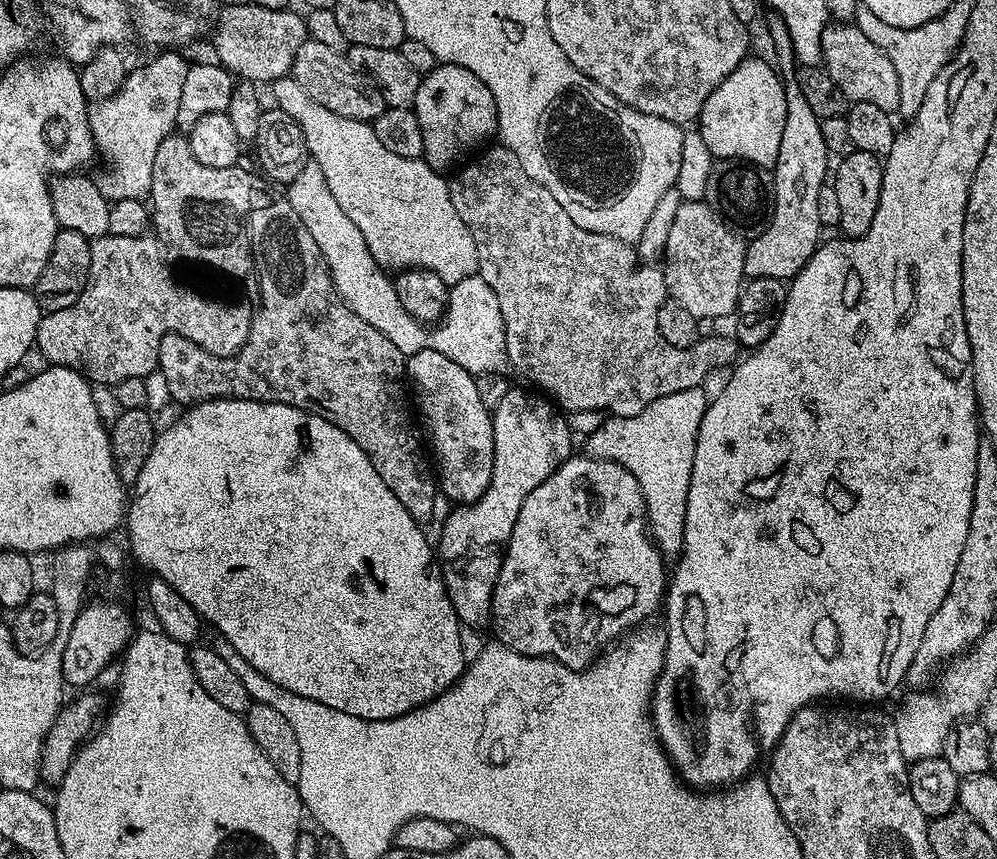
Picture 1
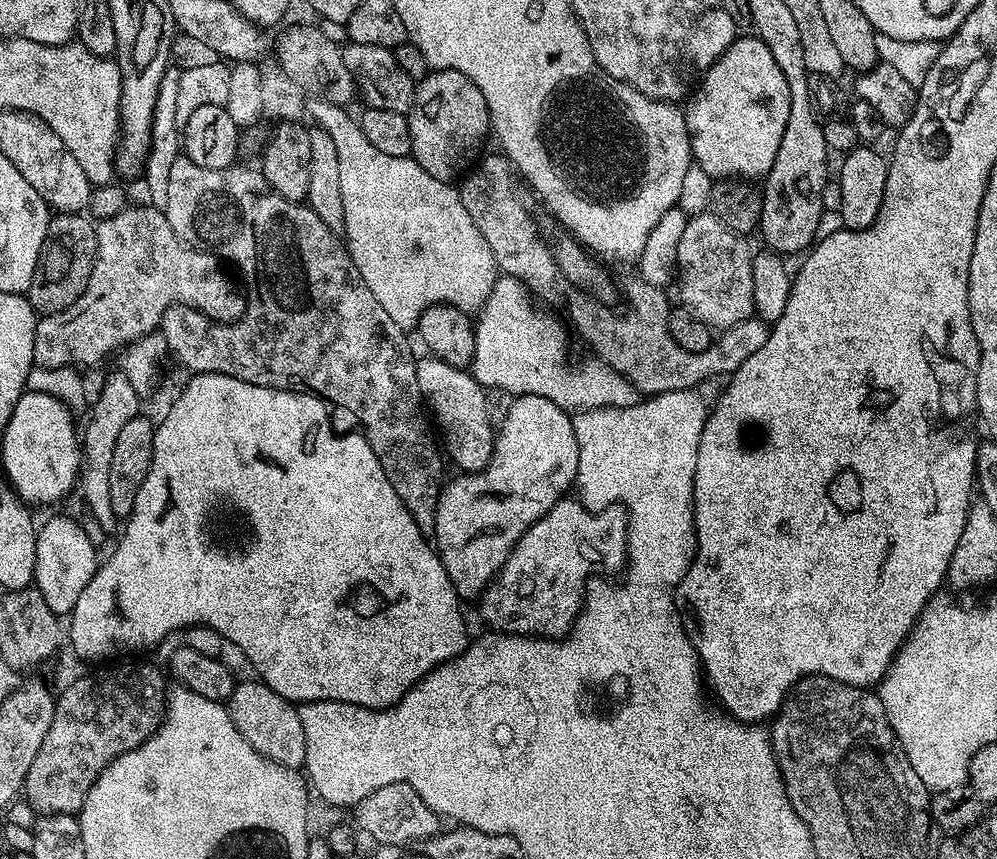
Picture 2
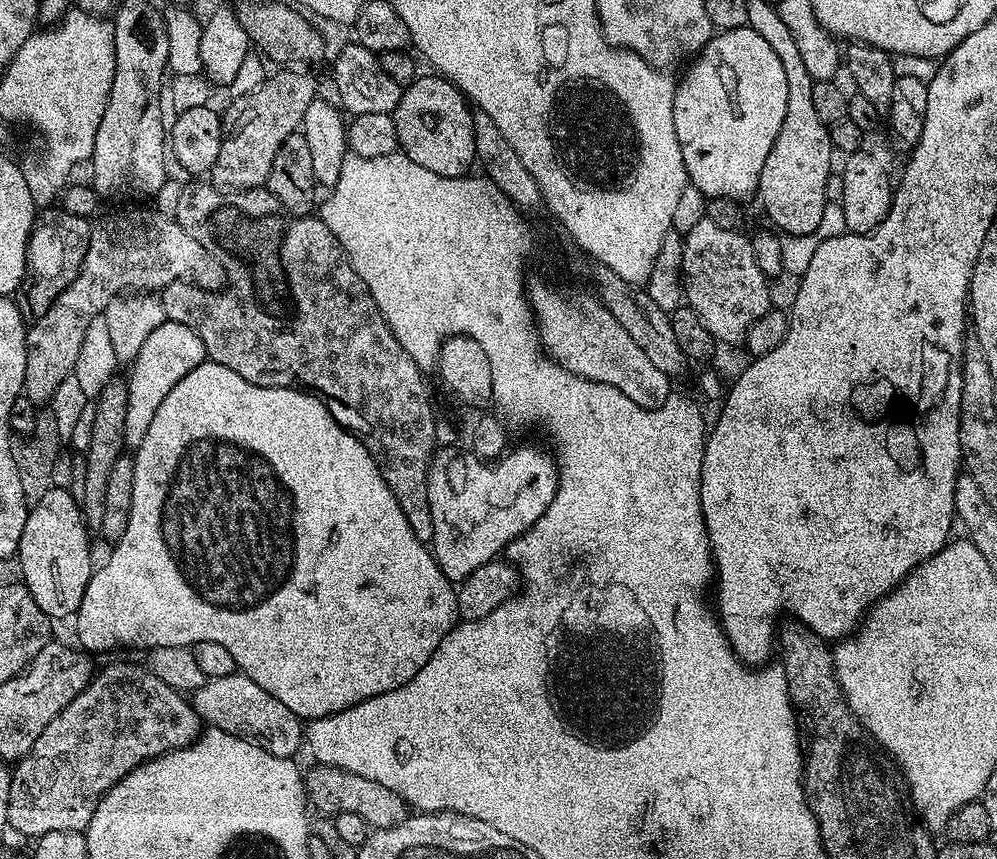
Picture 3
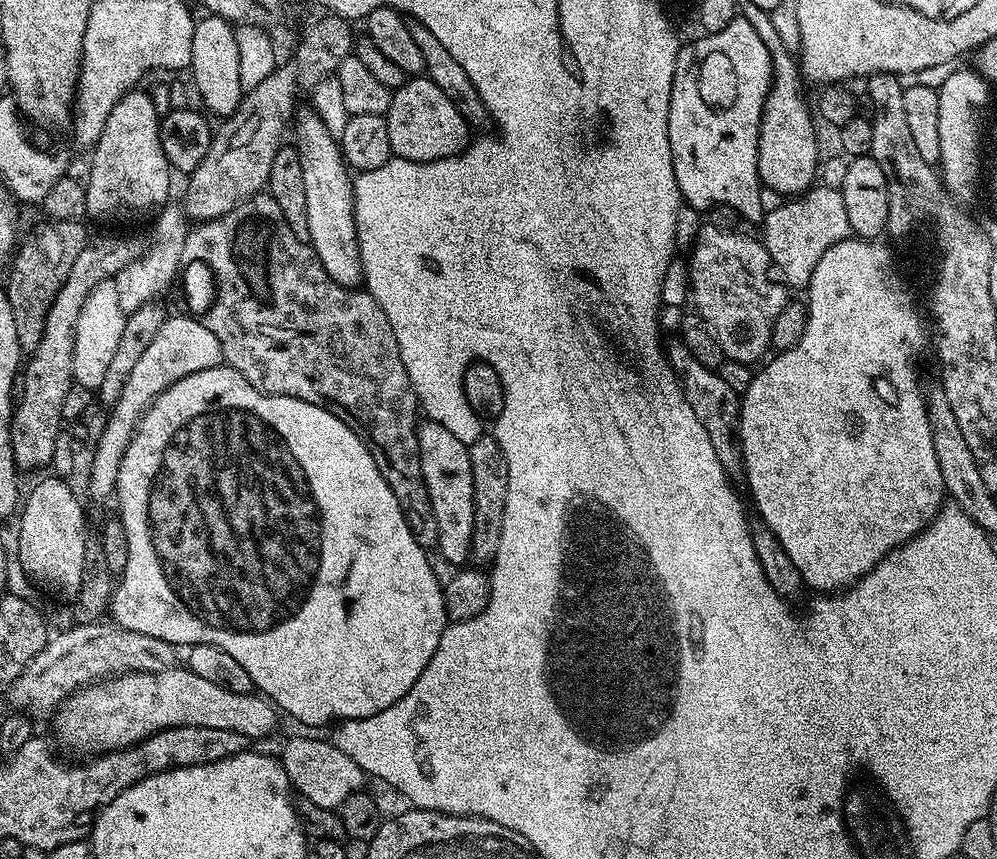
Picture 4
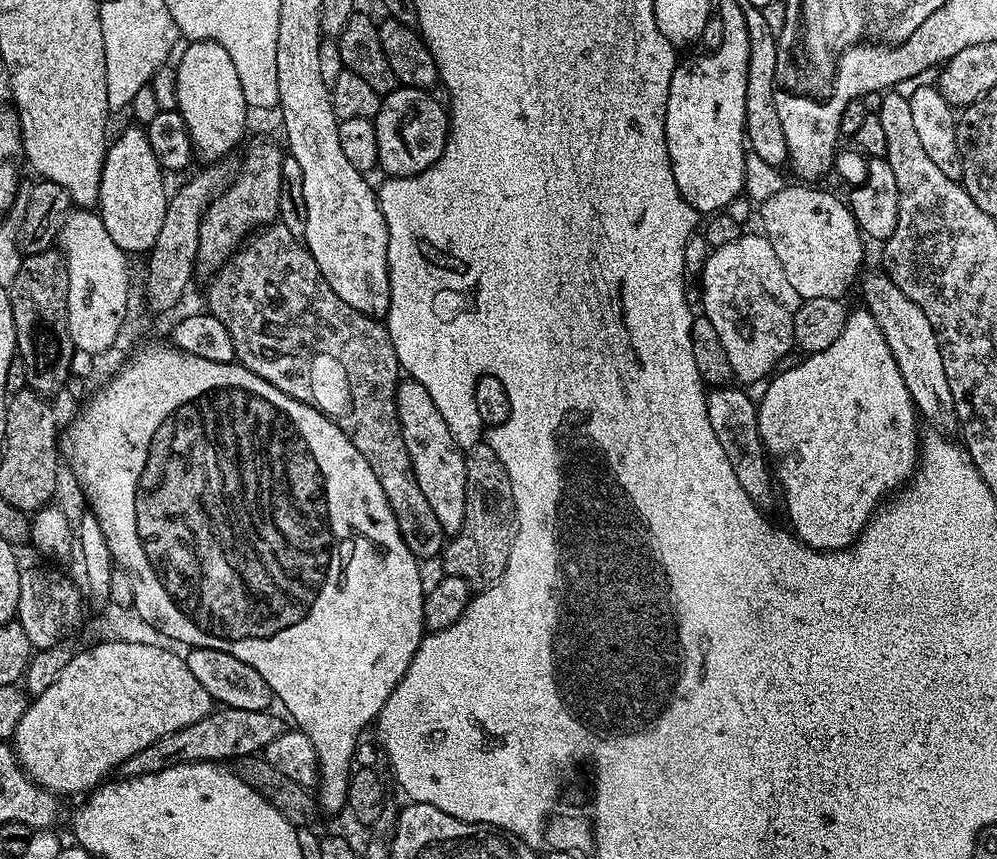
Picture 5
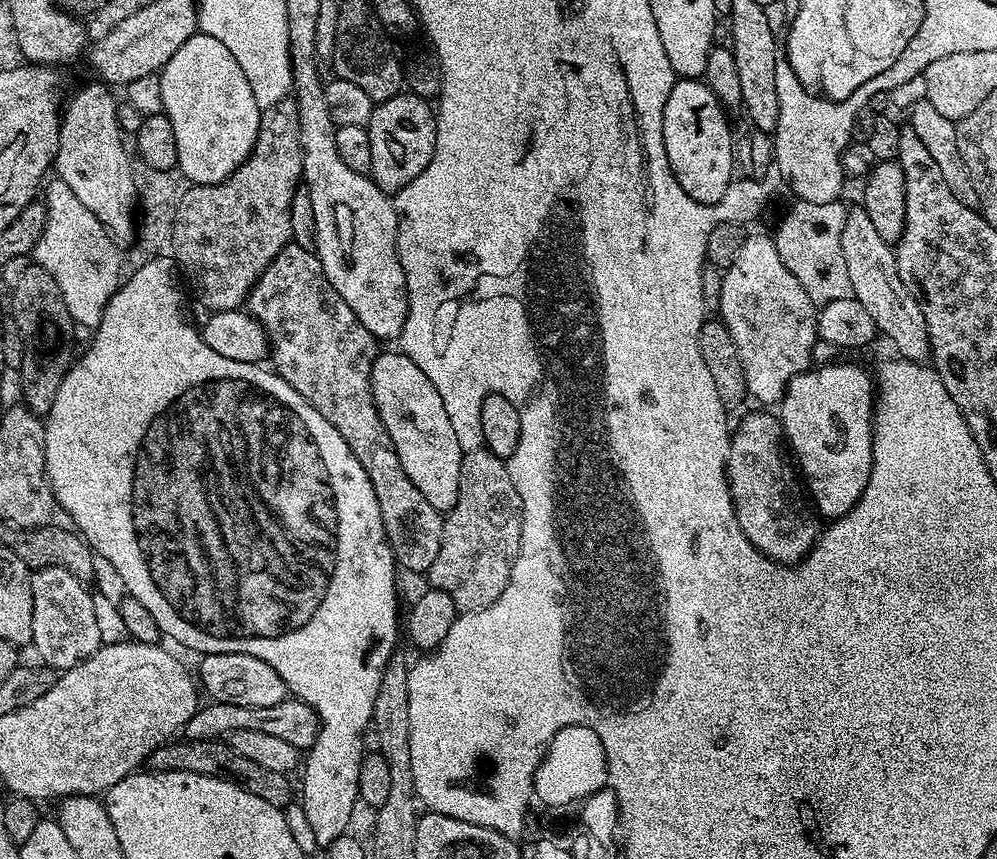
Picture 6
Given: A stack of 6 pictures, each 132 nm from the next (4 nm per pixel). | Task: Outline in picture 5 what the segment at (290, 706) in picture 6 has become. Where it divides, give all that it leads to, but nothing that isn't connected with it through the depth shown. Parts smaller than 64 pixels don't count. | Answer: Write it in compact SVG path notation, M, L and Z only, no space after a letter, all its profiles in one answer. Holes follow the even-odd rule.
M217 707L206 718L194 722L194 726L174 730L174 734L166 734L166 738L158 738L158 742L146 746L146 750L134 754L134 758L130 758L123 764L123 775L130 777L154 774L158 770L166 770L170 766L179 764L236 762L241 756L255 756L263 753L264 748L270 746L270 742L274 742L274 738L278 738L286 730L285 717L275 716L274 713L275 711L272 710L259 712Z

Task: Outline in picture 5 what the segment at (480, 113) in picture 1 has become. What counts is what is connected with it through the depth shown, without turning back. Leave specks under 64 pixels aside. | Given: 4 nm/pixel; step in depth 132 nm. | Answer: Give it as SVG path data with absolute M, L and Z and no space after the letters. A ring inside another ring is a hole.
M398 86L381 99L380 112L375 116L378 134L379 167L389 172L389 177L418 176L422 170L434 166L442 158L448 141L450 116L431 91L423 88Z

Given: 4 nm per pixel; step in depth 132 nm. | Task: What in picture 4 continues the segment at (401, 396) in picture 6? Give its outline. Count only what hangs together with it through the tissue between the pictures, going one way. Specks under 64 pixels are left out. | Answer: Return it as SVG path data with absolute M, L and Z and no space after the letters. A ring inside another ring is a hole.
M425 419L417 427L416 433L422 478L430 494L434 522L438 522L436 548L446 563L456 564L452 566L463 565L469 559L474 534L474 482L468 445L458 442L458 438L454 438L454 434L446 430L446 426L438 426L438 422L429 419Z

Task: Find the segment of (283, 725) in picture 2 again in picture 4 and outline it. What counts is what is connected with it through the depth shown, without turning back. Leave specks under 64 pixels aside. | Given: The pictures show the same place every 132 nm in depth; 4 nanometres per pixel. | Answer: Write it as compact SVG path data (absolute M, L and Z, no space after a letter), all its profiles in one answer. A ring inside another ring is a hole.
M186 666L161 672L122 672L88 684L69 696L54 713L56 736L64 748L92 758L102 752L128 748L148 736L178 726L210 726L234 730L256 742L276 728L275 707L263 695L226 690L210 678L198 678Z

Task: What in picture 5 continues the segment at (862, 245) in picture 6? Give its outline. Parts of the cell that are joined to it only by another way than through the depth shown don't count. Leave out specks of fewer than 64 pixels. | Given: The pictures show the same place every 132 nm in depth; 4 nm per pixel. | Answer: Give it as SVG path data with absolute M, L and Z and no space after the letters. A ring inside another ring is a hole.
M883 270L866 272L862 276L862 282L864 278L863 305L878 322L878 328L882 330L882 334L886 338L886 346L890 350L890 354L894 354L894 362L898 362L902 382L906 382L906 390L910 390L910 398L916 406L917 413L923 417L924 415L929 416L937 424L933 425L941 433L951 433L951 428L955 429L958 424L954 410L954 394L950 394L950 382L946 382L946 370L942 370L942 350L938 338L934 334L934 326L930 326L930 318L926 318L926 314L922 314L922 310L914 302L910 302L910 298L906 298L906 294L902 294L902 290L898 290L898 286L894 286L894 282L888 277L887 272Z

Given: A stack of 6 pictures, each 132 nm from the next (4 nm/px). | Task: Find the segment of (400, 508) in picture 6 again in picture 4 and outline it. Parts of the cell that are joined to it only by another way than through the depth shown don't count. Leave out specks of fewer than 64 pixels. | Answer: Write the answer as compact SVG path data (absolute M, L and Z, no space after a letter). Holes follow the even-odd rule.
M257 194L248 200L243 200L234 210L216 217L214 220L205 220L197 223L188 233L185 242L185 252L182 263L182 278L184 276L184 296L188 299L187 311L198 322L206 326L206 330L214 333L214 338L222 346L224 364L235 368L246 382L250 382L260 392L268 392L272 396L293 396L311 404L321 404L328 412L332 412L341 420L351 426L365 446L370 450L378 470L382 470L382 478L386 478L386 486L394 490L394 498L398 498L398 506L402 506L402 514L410 526L410 534L414 534L414 542L425 550L436 548L438 542L438 522L434 522L434 510L430 506L430 494L426 490L426 482L422 478L420 465L420 451L418 450L418 401L414 394L414 386L406 374L406 366L402 366L402 358L398 350L398 342L394 338L394 330L390 330L390 322L386 322L386 314L382 314L382 306L374 297L359 287L344 288L335 284L326 274L322 262L318 262L316 251L307 240L299 240L290 230L286 218L282 218L282 210L278 210L278 202L267 194Z

